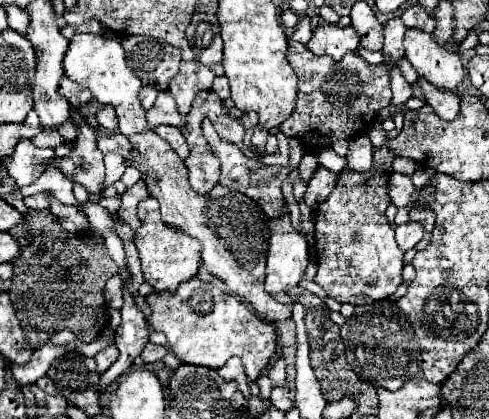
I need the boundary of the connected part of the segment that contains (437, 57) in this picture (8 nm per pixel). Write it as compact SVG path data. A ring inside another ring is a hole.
M406 29L404 35L406 59L412 67L438 89L454 89L464 79L464 67L458 53L436 43L432 33Z

